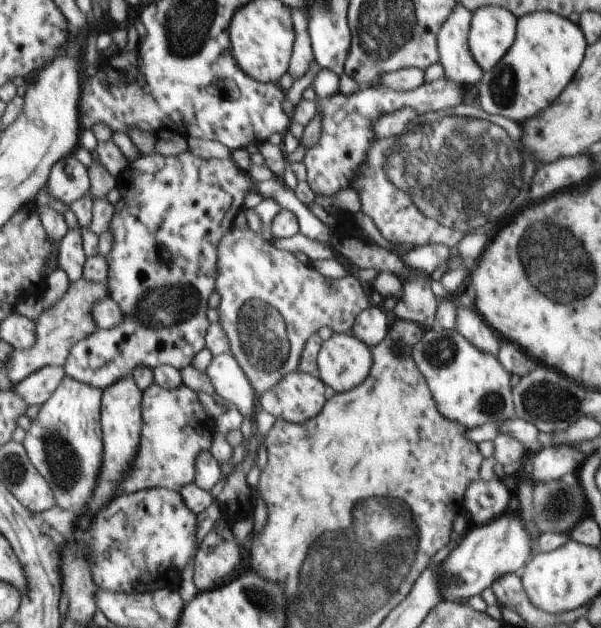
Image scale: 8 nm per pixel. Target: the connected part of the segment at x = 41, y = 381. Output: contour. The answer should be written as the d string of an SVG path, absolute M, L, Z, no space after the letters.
M47 366L17 383L17 391L29 405L44 404L59 388L66 376L65 366Z

